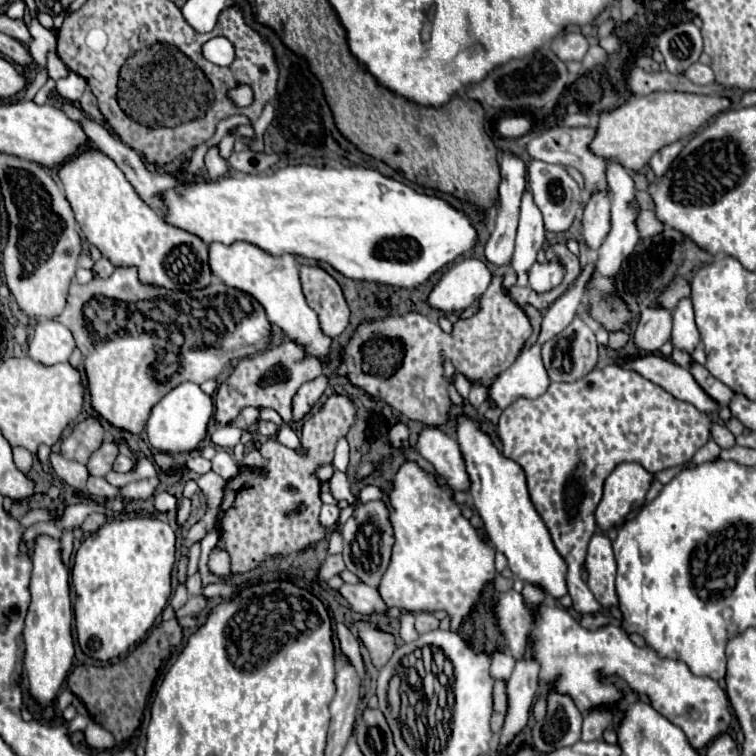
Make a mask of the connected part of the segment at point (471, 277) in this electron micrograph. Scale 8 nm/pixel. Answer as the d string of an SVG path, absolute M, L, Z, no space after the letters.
M467 258L447 268L427 296L427 304L441 312L463 312L475 304L491 284L485 262Z

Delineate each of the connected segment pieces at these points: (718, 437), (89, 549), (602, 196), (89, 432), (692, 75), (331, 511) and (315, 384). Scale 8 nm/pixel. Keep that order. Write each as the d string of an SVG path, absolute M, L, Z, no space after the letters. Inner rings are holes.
M713 424L711 436L713 436L713 440L715 440L721 448L733 448L733 446L735 446L735 436L733 436L725 426Z
M121 518L87 534L75 554L71 582L75 588L75 630L81 650L97 660L111 660L139 642L163 612L171 596L171 570L175 564L175 532L157 518Z
M595 192L585 206L583 220L581 220L583 222L583 238L591 250L597 250L603 244L607 230L611 230L609 208L611 208L611 200L609 200L607 192Z
M85 418L79 422L73 432L61 440L61 456L67 460L77 460L87 464L89 456L103 442L103 426L99 418Z
M695 62L691 68L687 68L687 70L685 70L685 76L687 76L691 82L701 84L701 86L705 86L705 84L713 84L713 82L715 82L715 74L713 74L713 70L711 70L709 66L701 64L701 62Z
M323 504L323 508L321 508L321 516L319 516L319 522L323 524L323 526L333 526L335 522L337 522L337 518L339 518L339 508L335 506L335 504Z
M319 376L311 382L305 382L297 392L295 392L295 398L293 398L293 416L291 420L293 422L299 422L301 418L305 418L311 408L319 402L319 398L323 396L327 388L327 376Z

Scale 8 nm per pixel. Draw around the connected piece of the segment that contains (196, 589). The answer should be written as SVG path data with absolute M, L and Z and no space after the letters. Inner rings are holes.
M199 572L191 574L191 576L187 578L185 586L187 586L187 592L189 592L189 596L197 596L197 594L201 594L201 590L203 590L203 584L201 584L201 576L199 576Z

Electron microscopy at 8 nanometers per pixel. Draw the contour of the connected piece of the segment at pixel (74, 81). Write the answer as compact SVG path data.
M69 74L67 78L61 78L57 82L57 96L63 102L71 102L71 104L79 104L81 96L85 90L85 80L79 74Z

